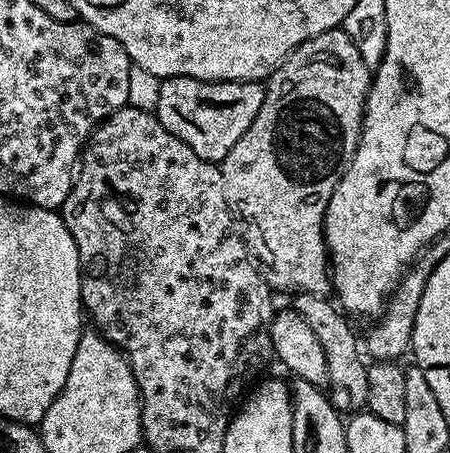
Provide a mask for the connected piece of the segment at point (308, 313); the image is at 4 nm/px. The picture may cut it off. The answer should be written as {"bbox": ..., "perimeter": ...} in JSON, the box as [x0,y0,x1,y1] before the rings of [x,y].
{"bbox":[291,291,367,413],"perimeter":[[[302,291],[294,294],[292,299],[291,309],[299,313],[303,321],[307,321],[307,326],[315,332],[315,337],[319,337],[319,345],[323,345],[323,357],[327,361],[329,378],[327,394],[333,402],[333,408],[342,413],[356,413],[362,410],[367,401],[367,363],[359,346],[359,335],[353,332],[352,325],[348,323],[350,320],[332,298],[324,295]]]}

